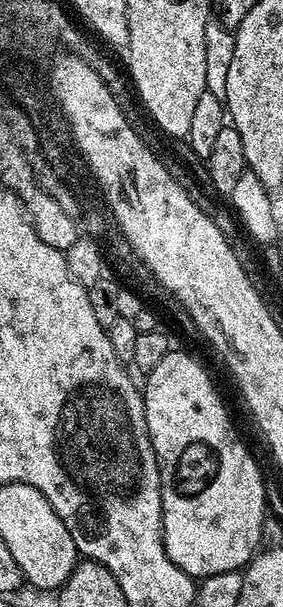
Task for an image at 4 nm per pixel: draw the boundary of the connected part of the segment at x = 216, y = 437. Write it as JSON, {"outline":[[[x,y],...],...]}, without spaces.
{"outline":[[[170,351],[162,359],[162,363],[158,363],[158,367],[154,367],[146,374],[145,381],[148,382],[143,382],[142,385],[144,414],[146,415],[146,427],[150,435],[150,443],[154,447],[154,455],[160,468],[162,527],[164,528],[166,555],[174,564],[182,567],[182,571],[186,571],[194,579],[203,579],[213,577],[219,573],[234,573],[243,570],[244,566],[252,560],[257,550],[261,548],[262,523],[266,516],[266,510],[264,510],[264,477],[260,474],[260,469],[256,466],[251,451],[240,442],[240,437],[236,434],[231,419],[228,418],[228,409],[224,406],[224,401],[220,398],[220,393],[216,390],[211,375],[190,354]]]}

